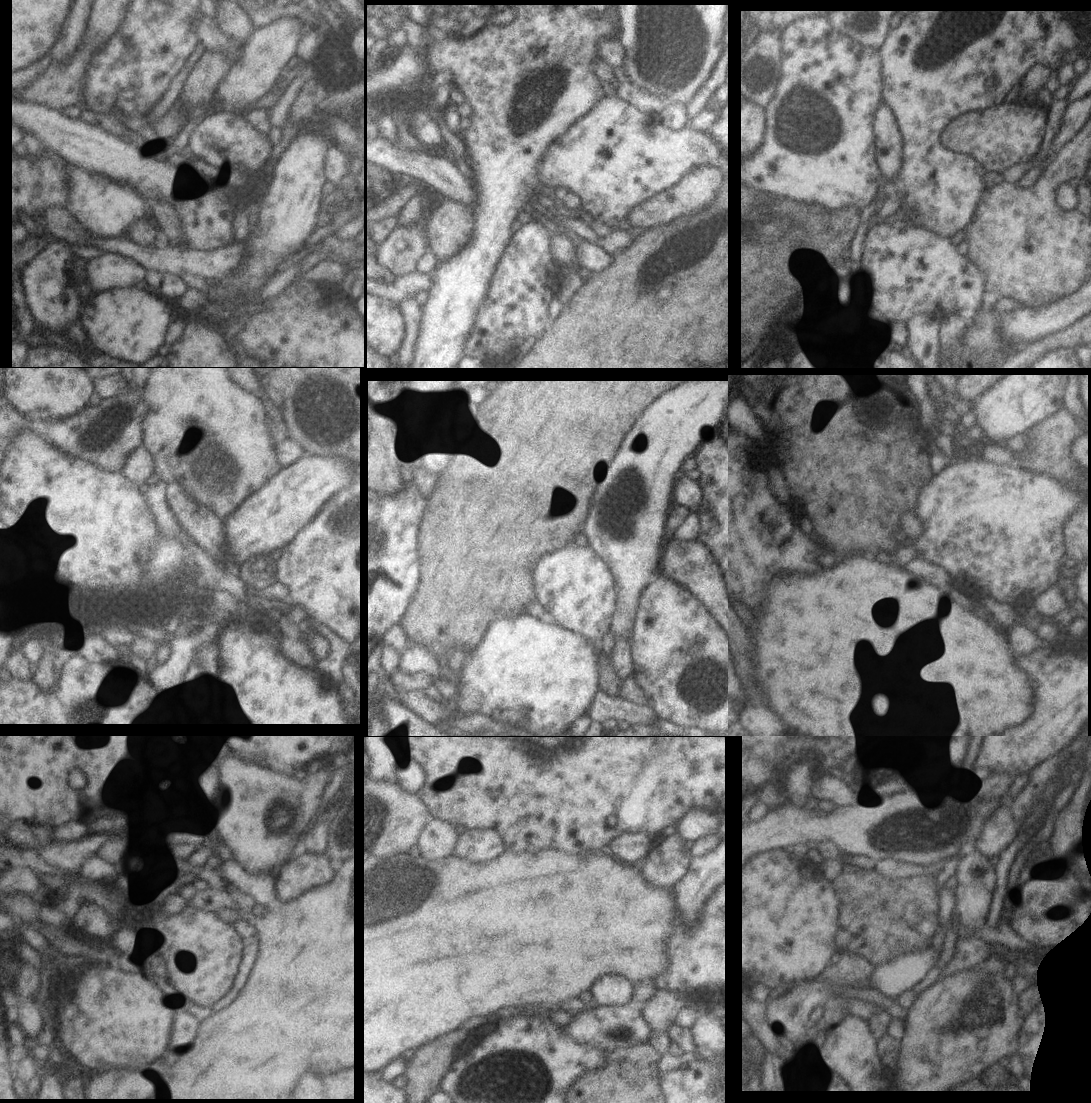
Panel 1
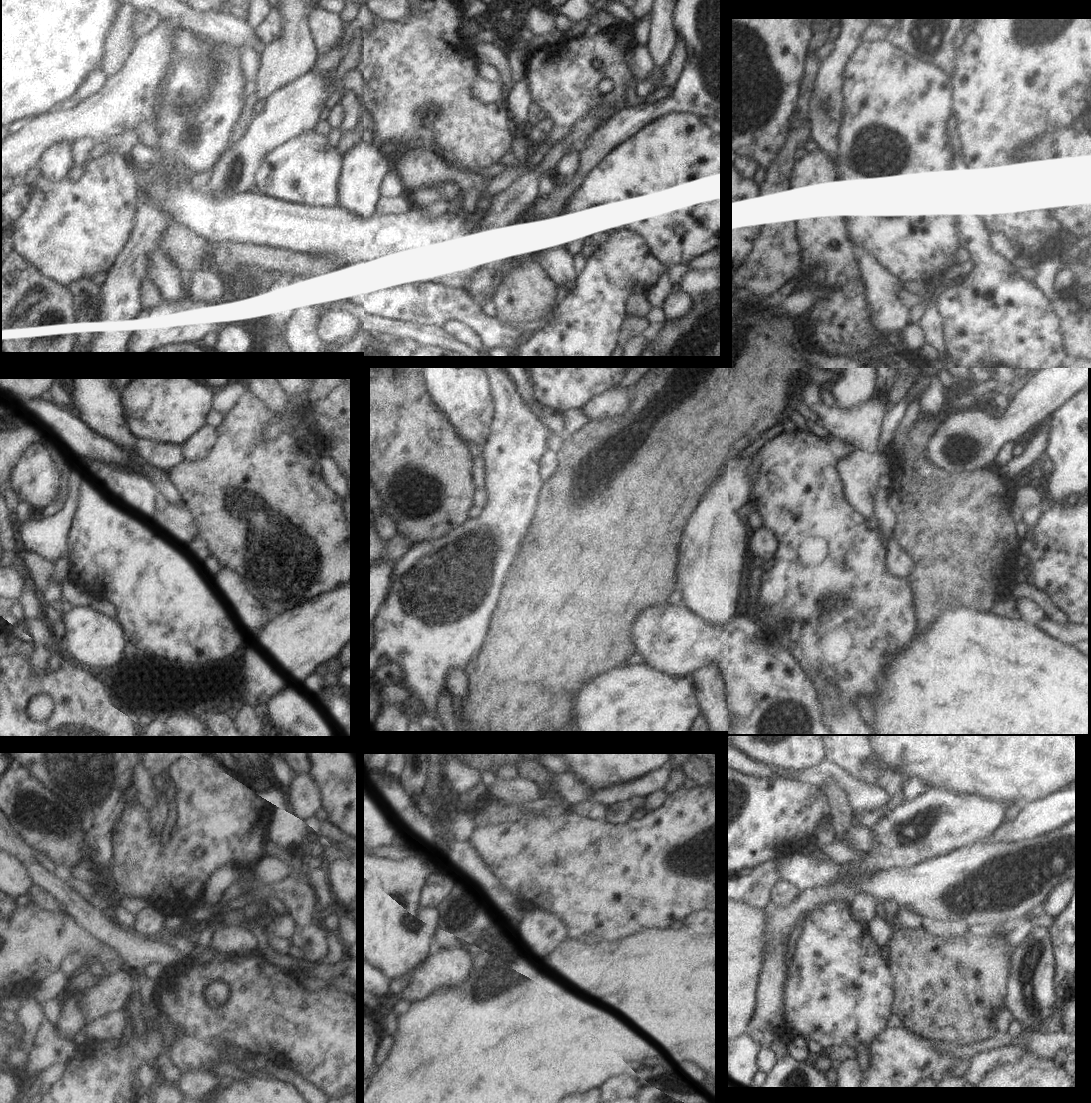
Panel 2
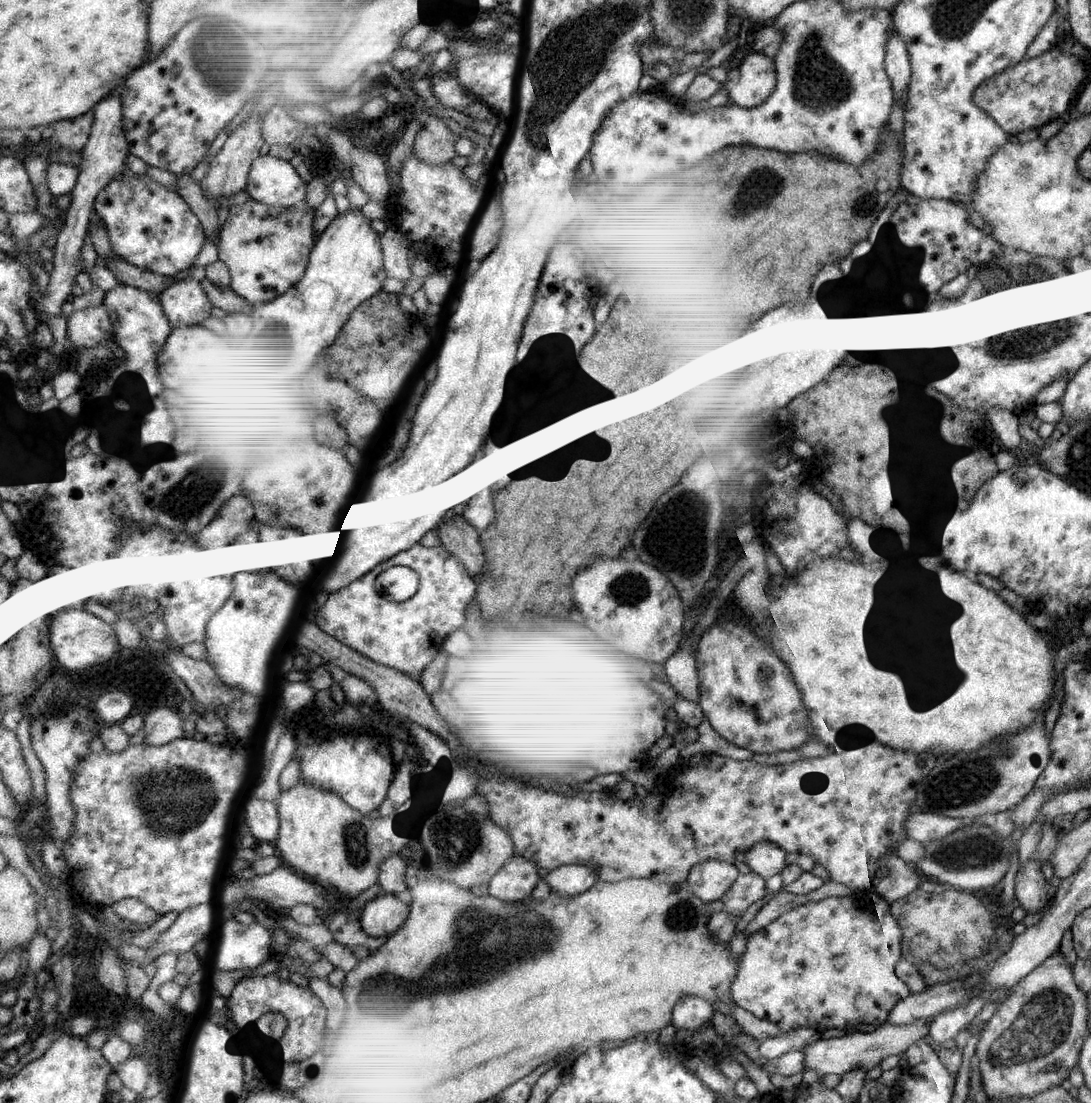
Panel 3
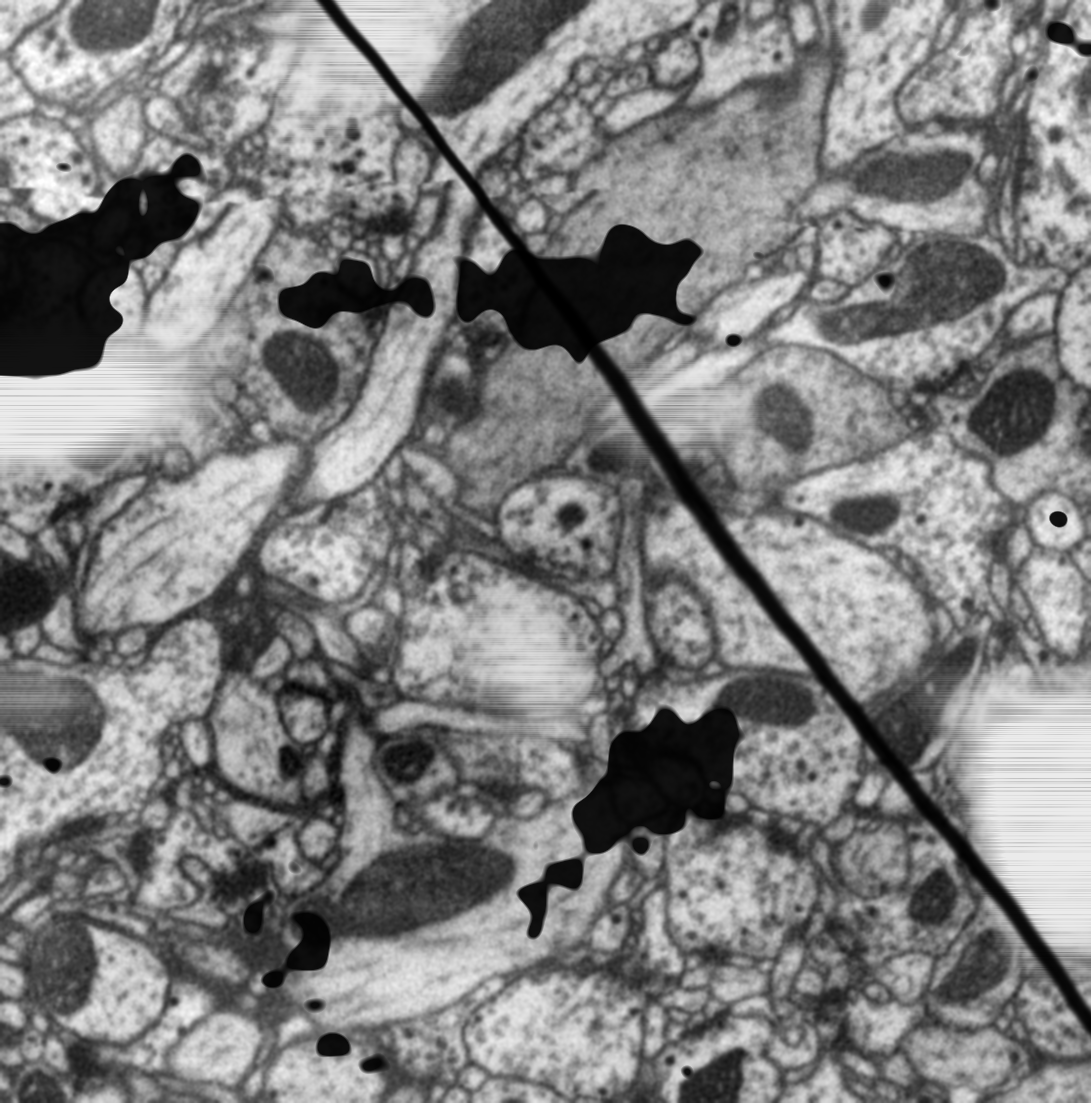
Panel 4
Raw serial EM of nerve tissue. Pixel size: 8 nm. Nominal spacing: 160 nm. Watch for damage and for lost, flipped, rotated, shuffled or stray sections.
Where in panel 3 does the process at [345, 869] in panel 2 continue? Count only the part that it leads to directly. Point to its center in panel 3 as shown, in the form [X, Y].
[263, 818]

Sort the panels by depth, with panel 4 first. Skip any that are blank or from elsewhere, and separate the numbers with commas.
4, 3, 1, 2

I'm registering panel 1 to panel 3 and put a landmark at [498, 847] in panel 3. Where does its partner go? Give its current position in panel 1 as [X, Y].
[424, 807]

